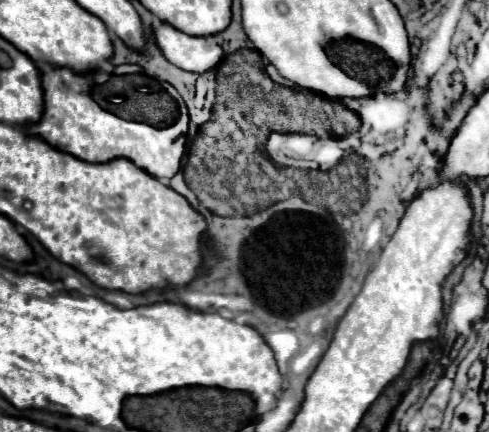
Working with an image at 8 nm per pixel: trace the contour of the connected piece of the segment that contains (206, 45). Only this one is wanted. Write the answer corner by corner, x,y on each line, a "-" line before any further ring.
163,22
153,24
151,32
163,56
181,70
207,72
223,58
223,50
207,36
187,36

